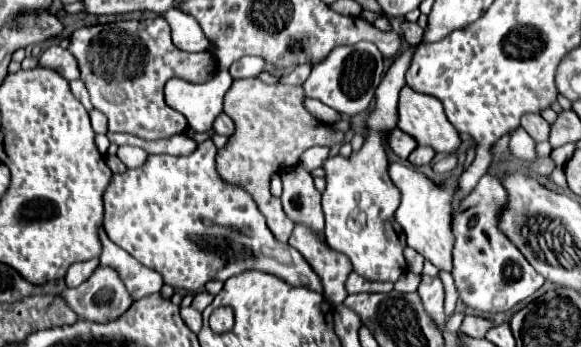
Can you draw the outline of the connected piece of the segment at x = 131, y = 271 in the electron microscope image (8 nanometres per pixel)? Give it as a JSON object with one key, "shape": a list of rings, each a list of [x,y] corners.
{"shape":[[[103,228],[99,230],[99,238],[101,238],[101,244],[103,244],[103,252],[101,252],[99,264],[105,264],[105,262],[113,264],[115,272],[125,282],[127,290],[131,292],[131,296],[135,300],[161,290],[163,280],[161,280],[161,274],[159,272],[155,272],[155,270],[139,264],[123,248],[119,248],[117,244],[113,244],[107,238],[107,234],[103,232]]]}

